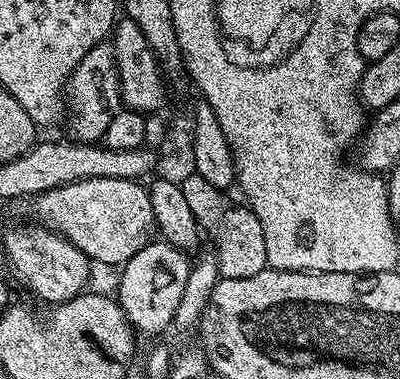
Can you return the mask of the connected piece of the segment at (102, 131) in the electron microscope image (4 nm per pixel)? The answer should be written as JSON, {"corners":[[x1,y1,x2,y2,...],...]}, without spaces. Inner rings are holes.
{"corners":[[97,44,81,59,81,63,67,79,65,105,66,108,67,105,71,108,70,136,76,141,102,142,120,101,119,74,115,72,115,50,110,44]]}

